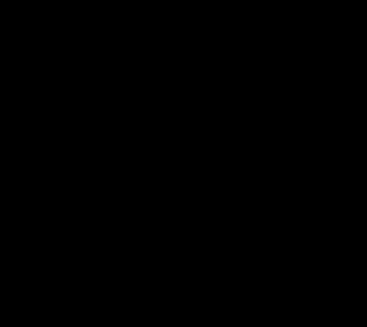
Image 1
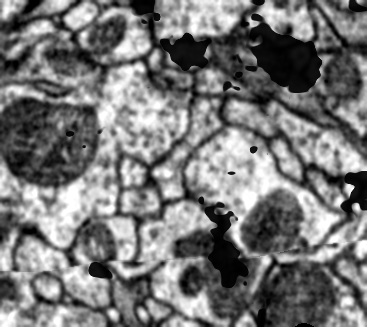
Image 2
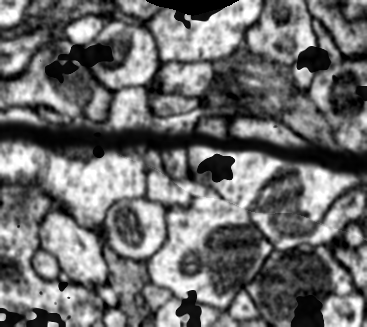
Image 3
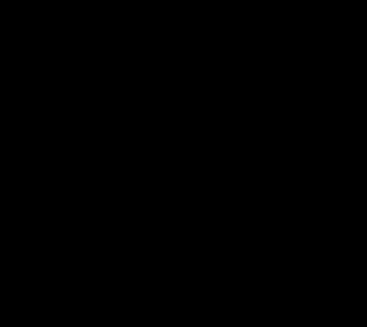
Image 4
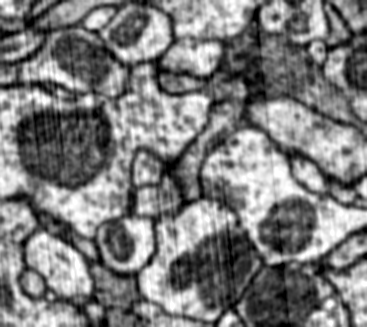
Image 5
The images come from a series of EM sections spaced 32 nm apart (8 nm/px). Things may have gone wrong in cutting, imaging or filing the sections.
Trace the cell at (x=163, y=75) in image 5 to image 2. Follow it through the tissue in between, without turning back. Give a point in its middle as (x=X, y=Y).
(x=170, y=78)

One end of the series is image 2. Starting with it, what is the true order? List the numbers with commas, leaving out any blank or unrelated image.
2, 3, 5

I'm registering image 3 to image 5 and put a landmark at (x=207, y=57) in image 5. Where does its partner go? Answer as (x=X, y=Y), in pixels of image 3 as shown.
(x=195, y=79)

